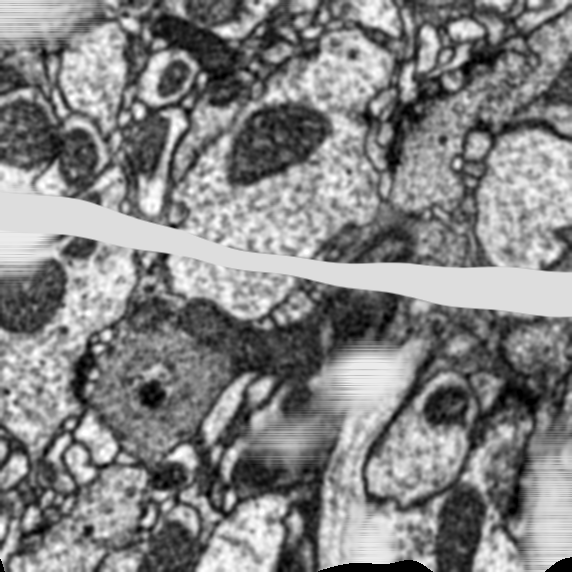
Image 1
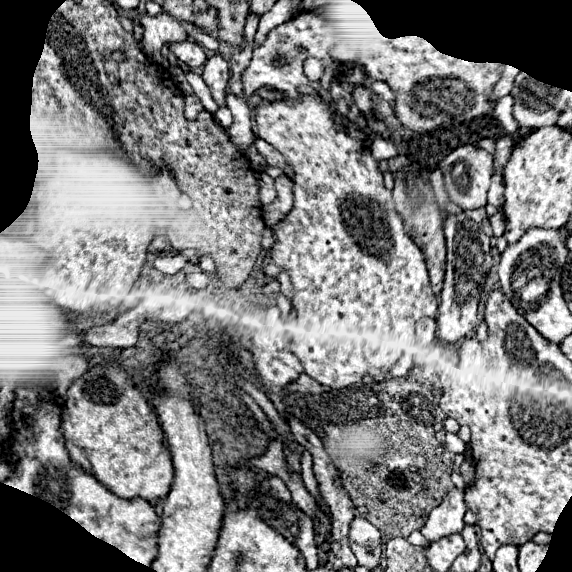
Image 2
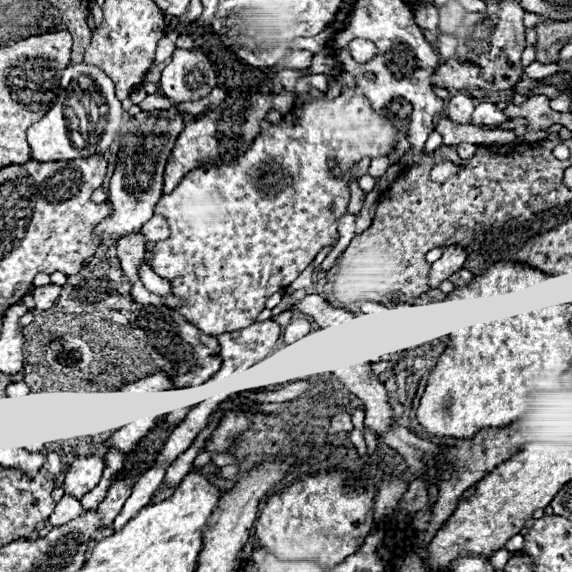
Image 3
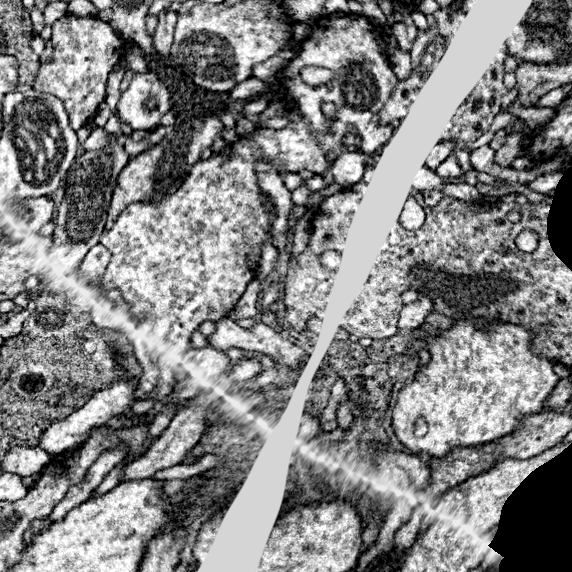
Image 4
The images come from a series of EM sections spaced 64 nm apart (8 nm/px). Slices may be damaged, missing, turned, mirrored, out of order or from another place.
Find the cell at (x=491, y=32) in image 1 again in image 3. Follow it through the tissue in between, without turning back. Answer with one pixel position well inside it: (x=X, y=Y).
(x=536, y=111)

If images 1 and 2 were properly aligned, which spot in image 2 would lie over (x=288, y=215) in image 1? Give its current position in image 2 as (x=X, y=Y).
(x=338, y=293)

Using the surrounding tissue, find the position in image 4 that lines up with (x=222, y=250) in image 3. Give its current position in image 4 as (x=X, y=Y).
(x=155, y=271)

